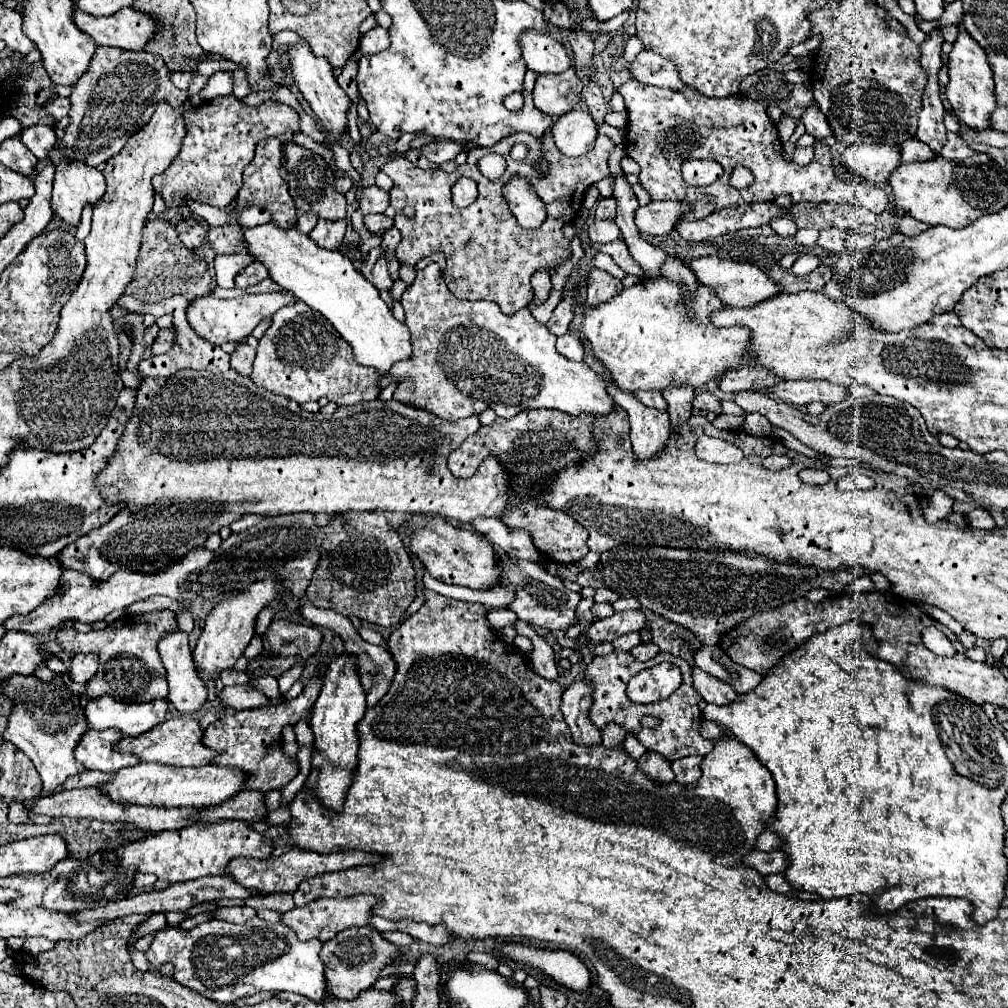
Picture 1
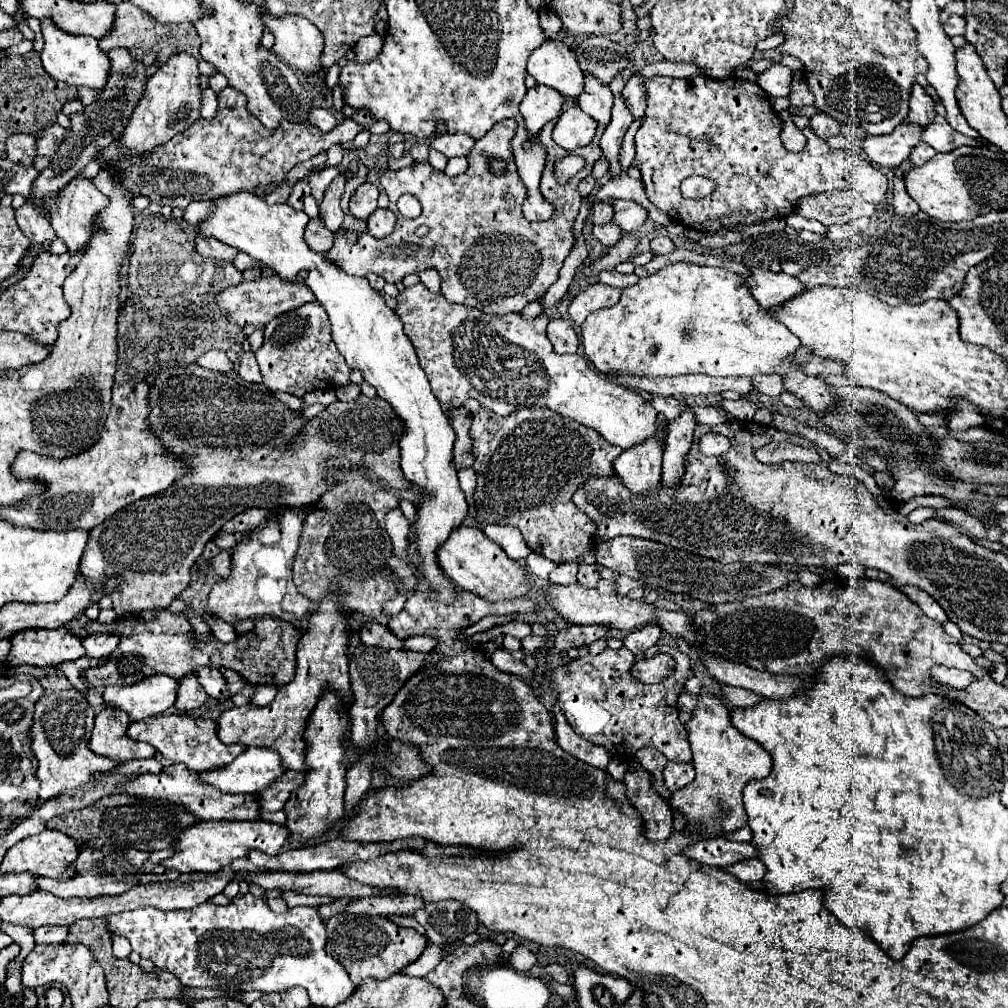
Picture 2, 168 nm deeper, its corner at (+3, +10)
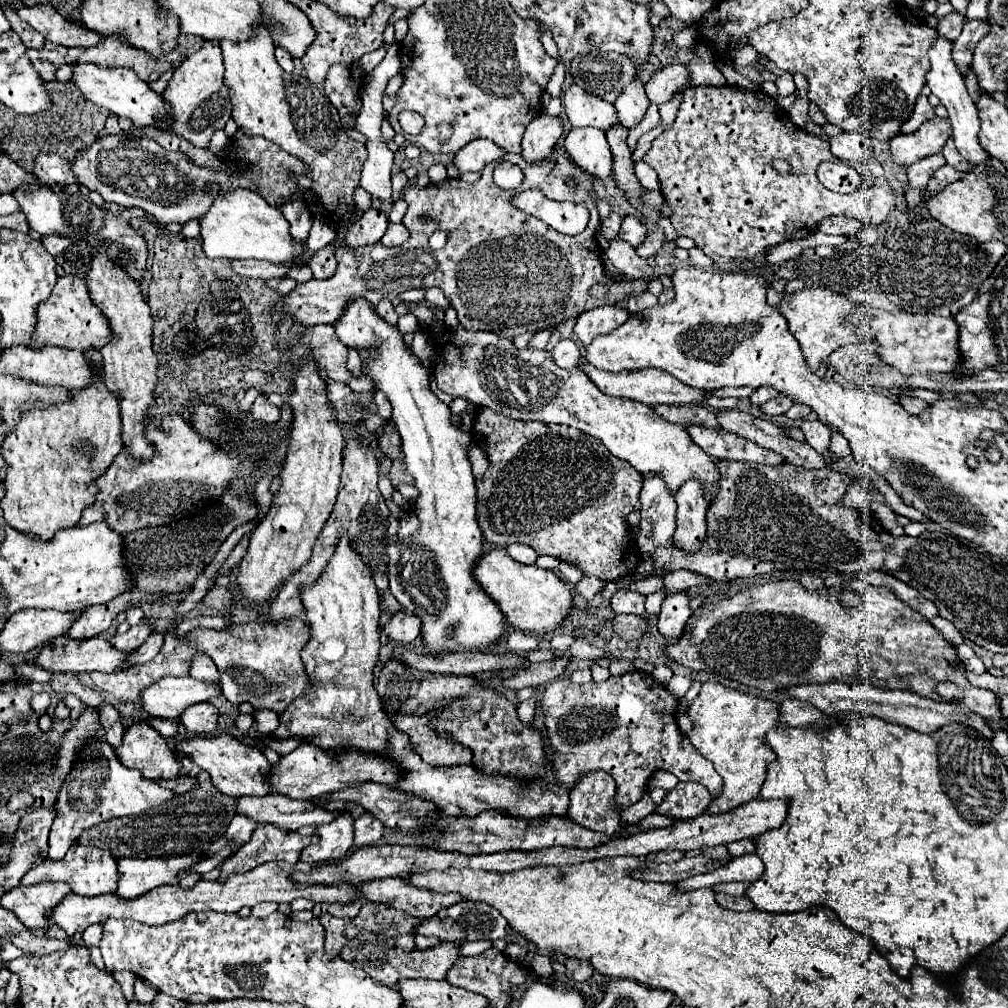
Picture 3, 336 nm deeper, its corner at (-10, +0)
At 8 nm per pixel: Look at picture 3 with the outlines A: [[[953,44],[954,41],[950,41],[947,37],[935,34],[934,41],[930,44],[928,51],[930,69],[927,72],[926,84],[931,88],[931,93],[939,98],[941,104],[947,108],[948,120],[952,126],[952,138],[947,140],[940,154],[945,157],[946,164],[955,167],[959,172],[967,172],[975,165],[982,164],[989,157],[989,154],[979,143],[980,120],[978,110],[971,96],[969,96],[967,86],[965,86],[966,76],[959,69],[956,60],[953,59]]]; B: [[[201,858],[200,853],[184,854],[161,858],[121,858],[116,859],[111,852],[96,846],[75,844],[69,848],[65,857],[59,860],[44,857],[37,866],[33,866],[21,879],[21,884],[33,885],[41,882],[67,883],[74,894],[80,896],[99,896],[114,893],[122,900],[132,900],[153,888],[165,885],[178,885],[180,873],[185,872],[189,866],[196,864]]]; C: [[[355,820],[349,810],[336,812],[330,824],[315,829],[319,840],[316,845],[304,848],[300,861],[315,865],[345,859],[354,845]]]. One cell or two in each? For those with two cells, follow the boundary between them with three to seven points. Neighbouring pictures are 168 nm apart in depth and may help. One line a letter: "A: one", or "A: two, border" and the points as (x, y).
A: two, border (952, 138), (956, 149), (972, 166)
B: two, border (118, 859), (116, 861), (117, 881), (114, 892)
C: one

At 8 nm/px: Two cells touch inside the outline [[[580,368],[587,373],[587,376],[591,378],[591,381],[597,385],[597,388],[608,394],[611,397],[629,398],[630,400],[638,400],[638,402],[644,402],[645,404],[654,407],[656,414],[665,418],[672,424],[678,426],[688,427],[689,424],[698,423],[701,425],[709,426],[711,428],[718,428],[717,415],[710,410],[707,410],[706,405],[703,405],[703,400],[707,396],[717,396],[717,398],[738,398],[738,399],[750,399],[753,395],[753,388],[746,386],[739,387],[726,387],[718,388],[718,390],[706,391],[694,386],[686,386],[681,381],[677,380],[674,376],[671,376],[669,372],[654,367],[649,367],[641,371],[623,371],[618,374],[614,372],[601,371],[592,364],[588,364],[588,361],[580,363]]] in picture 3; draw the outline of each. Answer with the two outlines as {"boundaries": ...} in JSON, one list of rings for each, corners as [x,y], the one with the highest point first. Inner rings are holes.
{"boundaries":[[[[588,361],[580,363],[580,368],[587,373],[587,376],[591,378],[591,381],[597,385],[597,388],[608,394],[611,397],[629,398],[630,400],[638,400],[638,402],[644,402],[651,407],[657,407],[659,405],[667,406],[684,406],[691,404],[703,405],[703,400],[707,396],[717,396],[717,398],[738,398],[738,399],[750,399],[753,395],[753,388],[746,386],[739,387],[726,387],[718,388],[718,390],[706,391],[694,386],[686,386],[681,381],[677,380],[674,376],[671,376],[669,372],[654,367],[649,367],[641,371],[623,371],[618,374],[614,372],[601,371],[592,364],[588,364]]],[[[701,404],[684,406],[659,405],[654,409],[656,414],[678,426],[688,427],[689,424],[698,423],[711,428],[718,428],[717,415],[707,410],[705,406]]]]}

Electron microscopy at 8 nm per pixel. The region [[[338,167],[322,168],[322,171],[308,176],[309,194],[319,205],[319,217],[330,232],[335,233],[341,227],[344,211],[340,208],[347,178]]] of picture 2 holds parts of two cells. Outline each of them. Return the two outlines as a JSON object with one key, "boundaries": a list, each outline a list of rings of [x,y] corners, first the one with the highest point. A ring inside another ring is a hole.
{"boundaries":[[[[327,167],[322,168],[320,172],[309,174],[309,194],[314,197],[317,205],[321,204],[326,188],[328,188],[330,182],[332,182],[336,176],[340,175],[340,172],[338,167]]],[[[340,173],[324,193],[324,198],[319,205],[319,217],[324,221],[324,225],[330,232],[335,233],[341,227],[344,218],[344,211],[340,208],[341,197],[344,194],[347,178]]]]}

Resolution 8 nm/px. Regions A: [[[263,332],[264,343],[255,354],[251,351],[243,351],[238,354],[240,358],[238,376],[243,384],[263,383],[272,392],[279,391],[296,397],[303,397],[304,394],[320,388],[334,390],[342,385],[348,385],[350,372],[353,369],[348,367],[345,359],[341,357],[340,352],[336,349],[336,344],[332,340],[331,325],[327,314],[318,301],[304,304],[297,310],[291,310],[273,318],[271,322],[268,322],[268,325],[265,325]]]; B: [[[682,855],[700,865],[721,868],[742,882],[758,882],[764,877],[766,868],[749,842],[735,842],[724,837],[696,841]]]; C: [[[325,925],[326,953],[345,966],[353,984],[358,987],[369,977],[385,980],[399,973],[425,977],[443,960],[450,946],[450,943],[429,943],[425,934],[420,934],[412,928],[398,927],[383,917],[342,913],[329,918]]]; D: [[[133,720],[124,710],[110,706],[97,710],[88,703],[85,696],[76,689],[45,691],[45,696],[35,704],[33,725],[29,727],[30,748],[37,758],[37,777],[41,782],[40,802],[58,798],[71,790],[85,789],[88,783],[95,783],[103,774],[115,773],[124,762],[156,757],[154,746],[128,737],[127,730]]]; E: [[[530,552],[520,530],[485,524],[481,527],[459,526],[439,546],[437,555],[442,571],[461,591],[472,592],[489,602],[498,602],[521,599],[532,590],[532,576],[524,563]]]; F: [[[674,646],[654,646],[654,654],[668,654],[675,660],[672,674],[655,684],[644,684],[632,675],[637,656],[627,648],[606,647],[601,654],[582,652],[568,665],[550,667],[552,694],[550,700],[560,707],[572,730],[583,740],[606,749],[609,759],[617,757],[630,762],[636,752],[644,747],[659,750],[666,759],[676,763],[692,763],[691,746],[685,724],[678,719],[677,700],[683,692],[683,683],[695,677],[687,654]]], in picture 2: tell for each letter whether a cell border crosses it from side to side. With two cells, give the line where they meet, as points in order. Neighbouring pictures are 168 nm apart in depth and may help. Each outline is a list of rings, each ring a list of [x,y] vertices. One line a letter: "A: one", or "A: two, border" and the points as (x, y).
A: two, border (255, 354), (255, 360), (263, 382)
B: two, border (756, 857), (740, 859), (734, 863), (724, 865), (722, 868)
C: two, border (428, 942), (417, 958), (402, 972)
D: two, border (96, 711), (87, 746), (95, 753), (123, 762)
E: two, border (481, 527), (508, 556), (523, 562)
F: one

